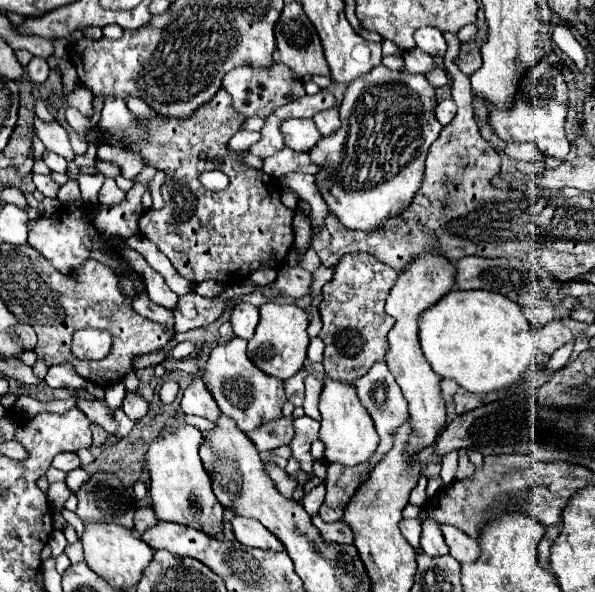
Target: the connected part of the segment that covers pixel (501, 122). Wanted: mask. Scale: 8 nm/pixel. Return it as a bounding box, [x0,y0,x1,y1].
[489,61,571,161]

